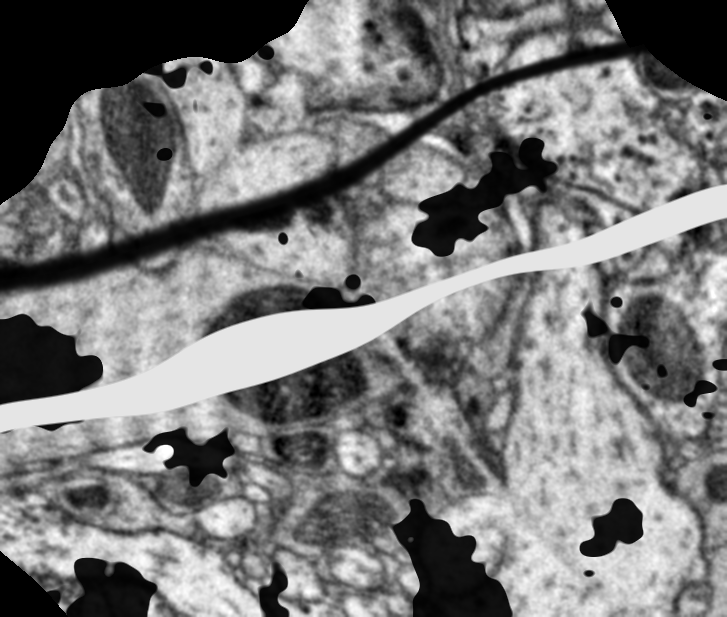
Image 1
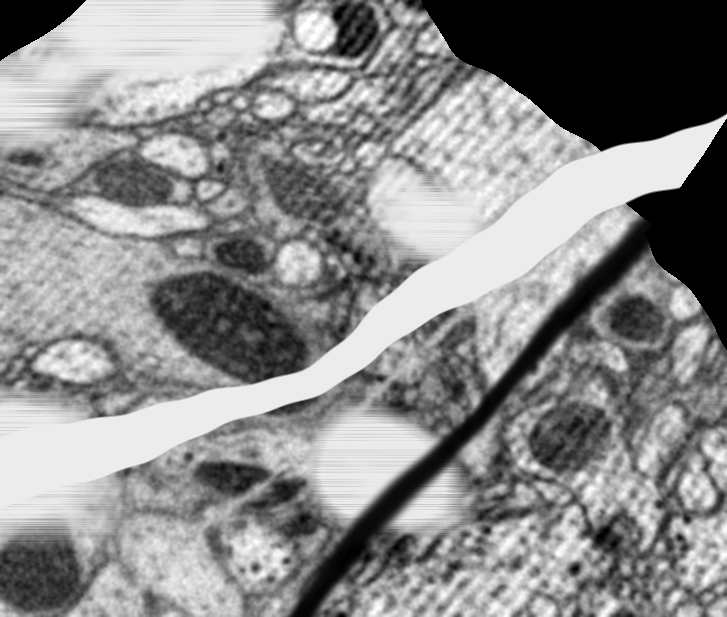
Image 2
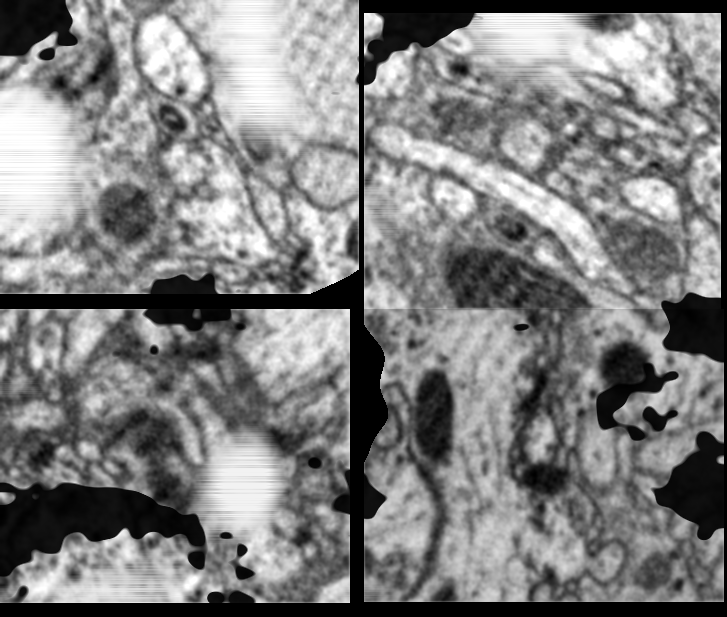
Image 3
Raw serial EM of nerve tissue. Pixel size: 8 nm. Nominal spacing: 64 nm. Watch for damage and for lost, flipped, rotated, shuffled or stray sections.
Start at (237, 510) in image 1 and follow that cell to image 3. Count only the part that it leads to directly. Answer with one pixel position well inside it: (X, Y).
(644, 193)

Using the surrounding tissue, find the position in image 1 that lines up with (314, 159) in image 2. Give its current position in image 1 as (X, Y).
(354, 554)

